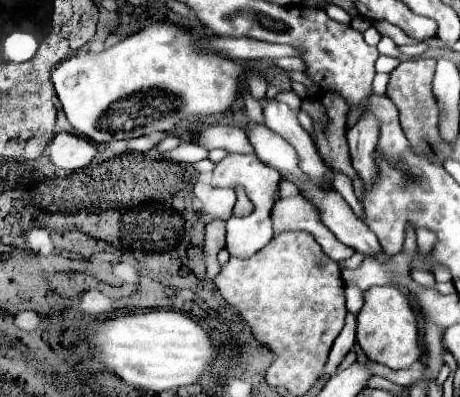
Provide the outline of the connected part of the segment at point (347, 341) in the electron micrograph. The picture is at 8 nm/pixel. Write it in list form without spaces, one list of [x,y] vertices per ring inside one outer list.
[[[347,313],[345,327],[343,327],[343,331],[339,333],[339,337],[337,337],[335,343],[333,343],[333,349],[331,349],[329,361],[327,361],[327,365],[325,365],[323,377],[331,377],[331,375],[335,375],[337,365],[341,363],[341,359],[343,359],[345,353],[355,345],[355,329],[357,329],[357,317],[355,317],[353,313]]]

